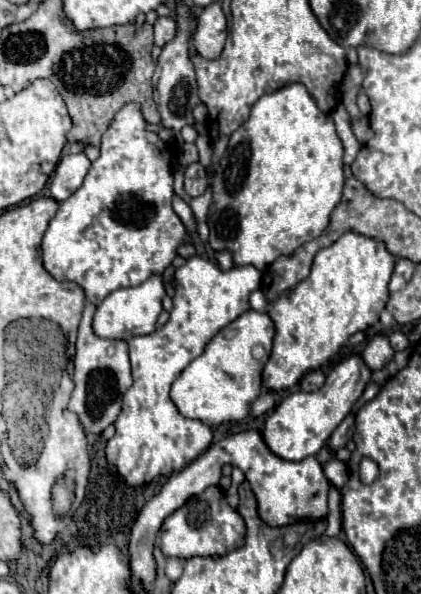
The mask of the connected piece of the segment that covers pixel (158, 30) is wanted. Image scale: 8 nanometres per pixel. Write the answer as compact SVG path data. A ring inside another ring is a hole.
M158 17L154 23L154 45L164 47L176 35L176 21L172 17Z

